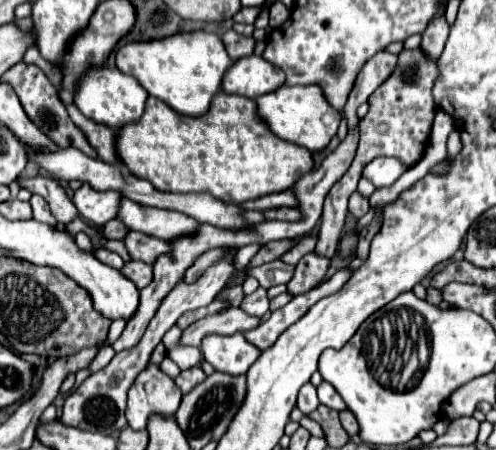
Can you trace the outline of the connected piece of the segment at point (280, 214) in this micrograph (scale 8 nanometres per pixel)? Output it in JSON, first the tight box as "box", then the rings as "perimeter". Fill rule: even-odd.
{"box":[264,208,300,220],"perimeter":[[[270,208],[264,210],[266,220],[300,220],[300,212],[296,208]]]}

